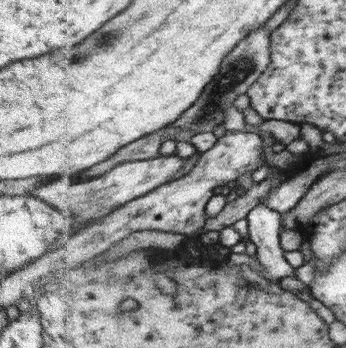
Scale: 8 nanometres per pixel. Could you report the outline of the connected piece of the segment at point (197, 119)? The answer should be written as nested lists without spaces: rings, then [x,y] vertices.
[[[264,25],[261,29],[251,33],[247,40],[239,43],[238,48],[223,62],[222,71],[206,87],[206,91],[202,93],[199,101],[183,115],[182,119],[179,119],[175,124],[170,124],[168,129],[171,129],[171,127],[191,129],[191,131],[195,131],[196,136],[201,133],[217,131],[220,125],[224,125],[227,121],[227,111],[233,105],[236,105],[237,98],[248,93],[258,82],[258,79],[269,69],[273,58],[273,50],[271,50],[272,33],[273,31],[270,31]]]

